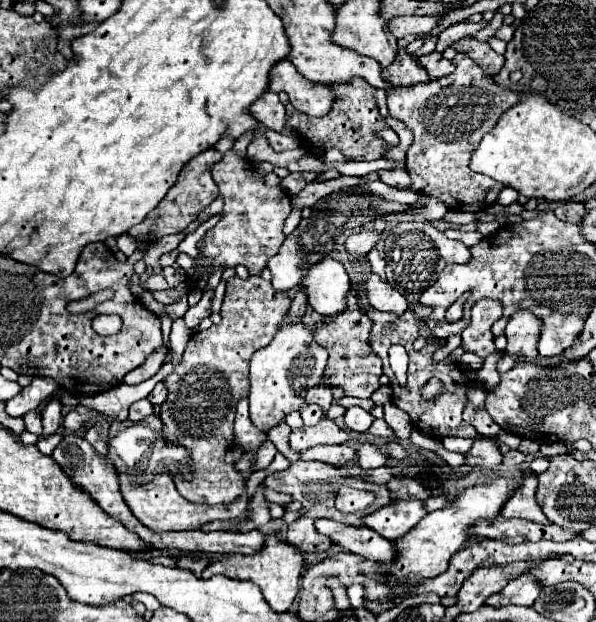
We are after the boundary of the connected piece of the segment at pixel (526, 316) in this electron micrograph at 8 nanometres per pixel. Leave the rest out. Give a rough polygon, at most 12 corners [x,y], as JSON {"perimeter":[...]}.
{"perimeter":[[528,308],[512,314],[506,326],[506,354],[538,356],[542,320]]}

